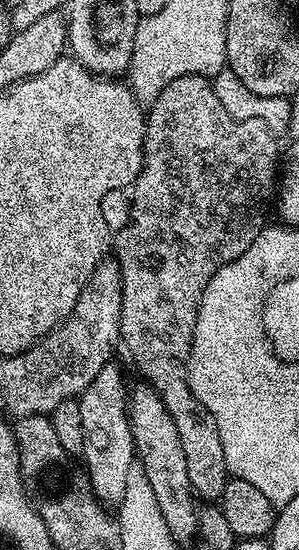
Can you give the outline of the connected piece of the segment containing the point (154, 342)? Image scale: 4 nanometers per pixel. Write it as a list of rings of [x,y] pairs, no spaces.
[[[187,75],[176,78],[158,98],[149,105],[148,117],[146,122],[146,141],[144,142],[144,158],[142,159],[142,172],[133,185],[134,209],[130,212],[130,221],[126,224],[126,229],[116,236],[116,259],[122,269],[122,309],[120,310],[120,344],[126,347],[126,352],[138,363],[138,368],[142,371],[141,376],[145,383],[151,384],[158,391],[164,406],[168,406],[168,414],[176,422],[176,434],[180,434],[180,447],[184,449],[184,459],[188,465],[188,482],[192,482],[197,499],[202,502],[221,501],[224,494],[224,486],[228,479],[226,470],[226,455],[224,454],[224,442],[220,442],[220,430],[216,427],[216,418],[208,414],[208,410],[192,394],[190,389],[190,379],[188,378],[188,366],[190,365],[190,355],[192,354],[192,342],[194,341],[194,331],[196,330],[196,318],[200,310],[200,302],[204,298],[204,290],[208,282],[228,262],[240,258],[252,242],[262,233],[263,228],[267,227],[266,211],[271,211],[272,201],[276,196],[276,189],[280,184],[280,152],[278,156],[279,137],[274,134],[262,120],[237,120],[228,111],[224,110],[223,103],[216,96],[213,83],[205,76]]]

